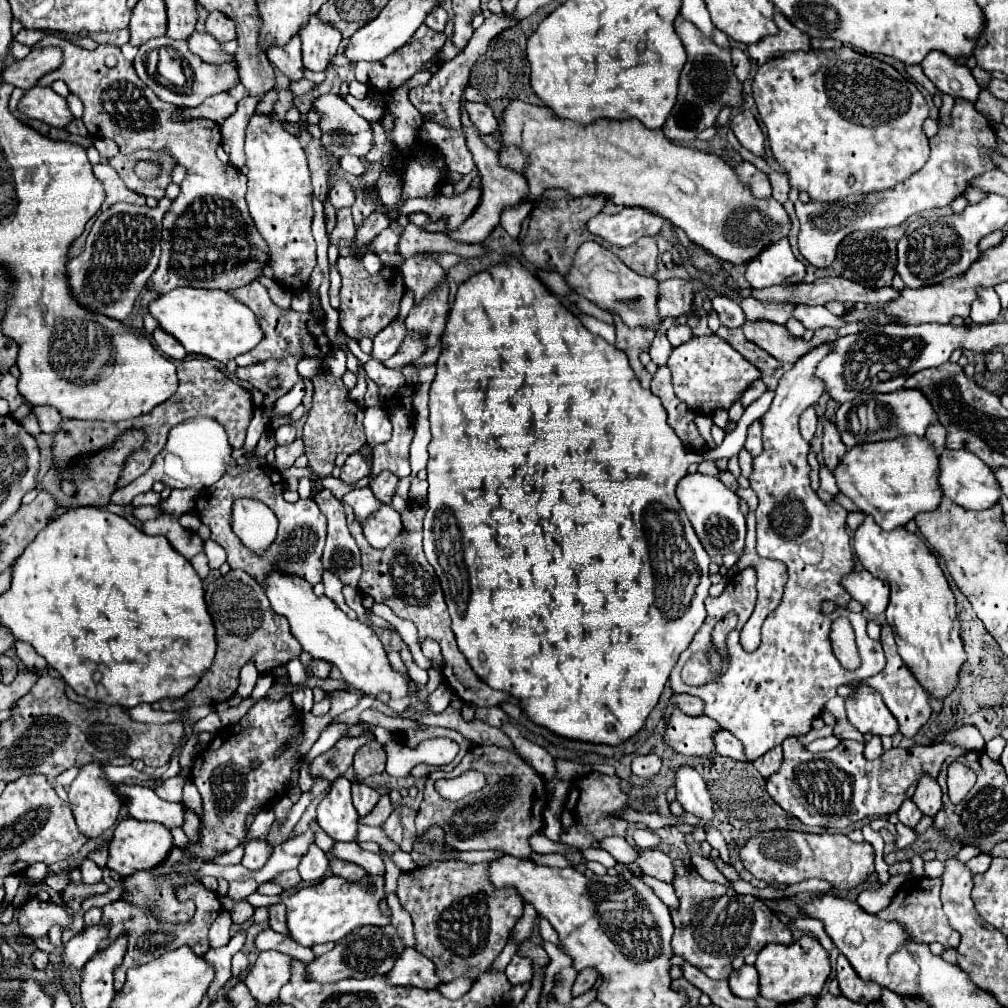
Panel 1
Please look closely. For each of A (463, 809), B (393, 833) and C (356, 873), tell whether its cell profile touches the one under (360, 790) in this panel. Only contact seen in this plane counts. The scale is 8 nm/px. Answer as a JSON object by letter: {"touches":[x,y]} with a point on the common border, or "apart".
{"A":"apart","B":"apart","C":"apart"}

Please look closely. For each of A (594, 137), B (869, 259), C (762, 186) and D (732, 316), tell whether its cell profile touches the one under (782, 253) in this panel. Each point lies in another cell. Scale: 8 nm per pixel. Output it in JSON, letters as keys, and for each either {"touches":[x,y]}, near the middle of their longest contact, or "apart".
{"A":{"touches":[764,249]},"B":{"touches":[805,273]},"C":"apart","D":"apart"}

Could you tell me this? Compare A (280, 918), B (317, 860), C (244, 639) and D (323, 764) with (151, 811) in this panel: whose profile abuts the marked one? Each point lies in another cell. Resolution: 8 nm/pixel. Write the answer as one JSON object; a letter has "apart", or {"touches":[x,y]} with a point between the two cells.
{"A":"apart","B":"apart","C":"apart","D":"apart"}

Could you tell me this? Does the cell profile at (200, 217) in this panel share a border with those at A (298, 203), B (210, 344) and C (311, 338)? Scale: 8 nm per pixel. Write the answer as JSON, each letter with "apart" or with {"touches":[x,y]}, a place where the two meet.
{"A":{"touches":[259,232]},"B":{"touches":[195,287]},"C":{"touches":[241,286]}}

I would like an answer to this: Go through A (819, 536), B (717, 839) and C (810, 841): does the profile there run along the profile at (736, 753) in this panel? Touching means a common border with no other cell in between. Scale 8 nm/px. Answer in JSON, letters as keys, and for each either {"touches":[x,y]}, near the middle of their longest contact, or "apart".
{"A":{"touches":[738,740]},"B":"apart","C":"apart"}

